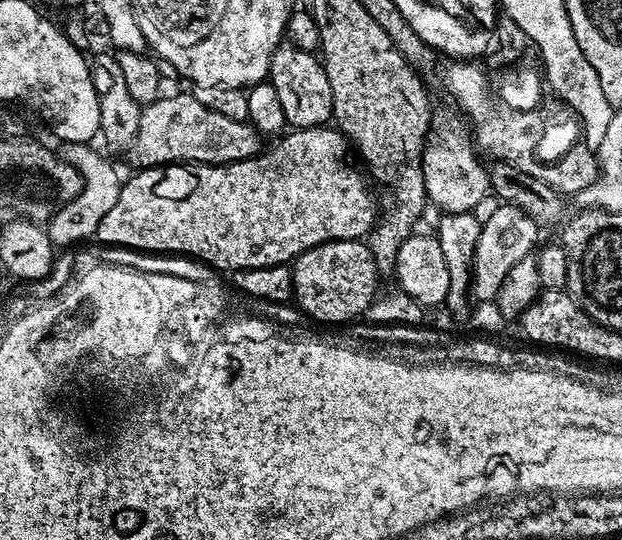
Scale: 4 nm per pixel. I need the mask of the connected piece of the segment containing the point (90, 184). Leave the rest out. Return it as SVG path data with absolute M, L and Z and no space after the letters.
M68 144L62 149L63 159L68 160L84 177L83 188L79 191L79 195L69 203L56 208L53 222L46 225L48 235L54 236L56 241L68 240L69 243L75 244L78 240L85 239L87 232L88 236L94 234L101 218L105 218L113 202L117 202L121 175L119 176L118 170L106 160L108 157L100 152L91 144Z

